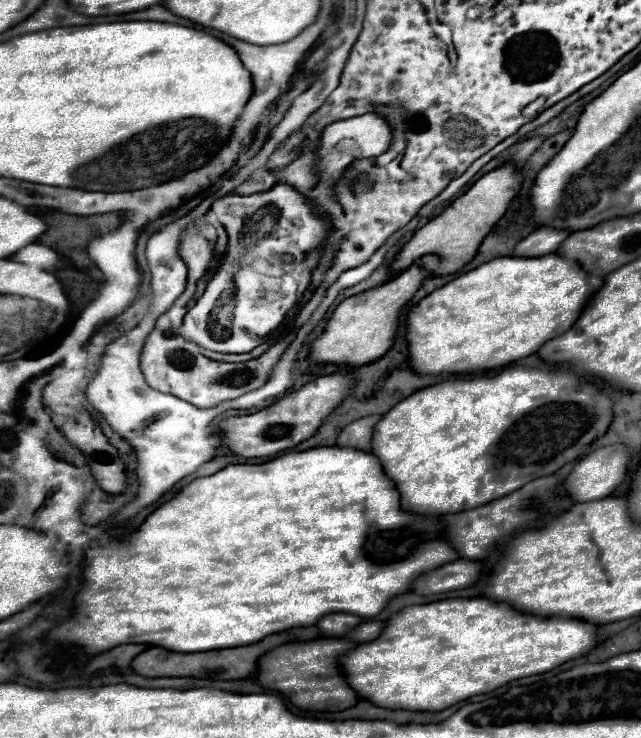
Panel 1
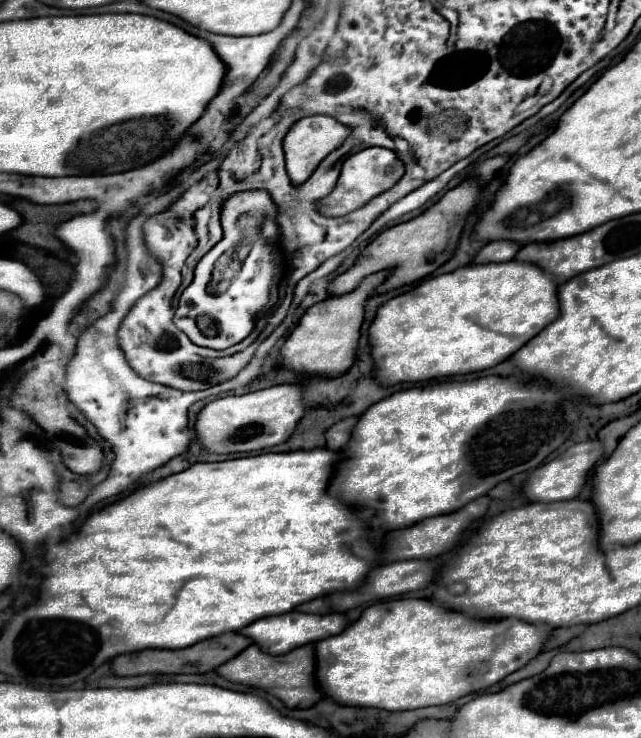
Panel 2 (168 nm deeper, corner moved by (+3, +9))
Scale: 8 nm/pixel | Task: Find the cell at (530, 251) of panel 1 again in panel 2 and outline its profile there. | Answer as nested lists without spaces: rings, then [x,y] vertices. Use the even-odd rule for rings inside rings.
[[[491,241],[487,243],[479,255],[473,259],[473,263],[501,263],[501,261],[511,261],[523,245],[515,241]]]

